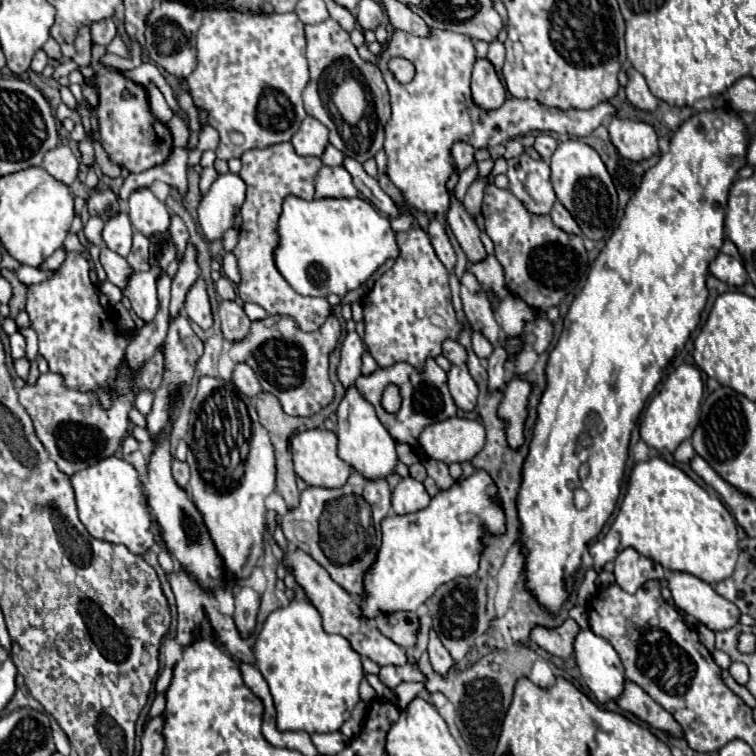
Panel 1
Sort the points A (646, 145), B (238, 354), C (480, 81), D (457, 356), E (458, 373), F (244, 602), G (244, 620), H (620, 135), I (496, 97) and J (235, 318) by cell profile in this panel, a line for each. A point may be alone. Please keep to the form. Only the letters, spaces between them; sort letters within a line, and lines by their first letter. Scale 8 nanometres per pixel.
A H
B
C I
D
E
F G
J

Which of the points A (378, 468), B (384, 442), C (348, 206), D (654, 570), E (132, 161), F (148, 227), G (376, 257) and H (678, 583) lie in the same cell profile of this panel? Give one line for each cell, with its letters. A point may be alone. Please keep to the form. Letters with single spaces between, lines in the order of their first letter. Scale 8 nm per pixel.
A B
C G
D
E
F
H

